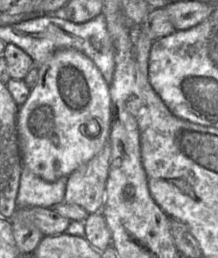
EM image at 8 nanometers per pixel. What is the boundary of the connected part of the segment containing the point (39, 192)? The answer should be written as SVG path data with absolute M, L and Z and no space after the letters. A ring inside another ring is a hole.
M23 166L16 203L19 208L50 208L64 202L68 176L47 182Z

